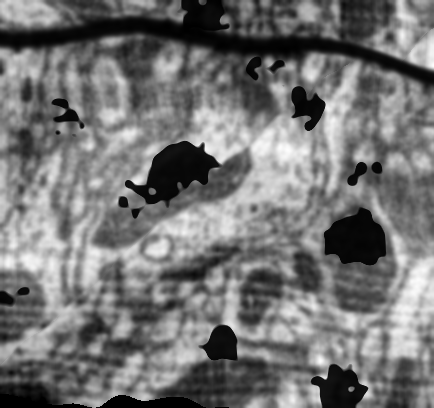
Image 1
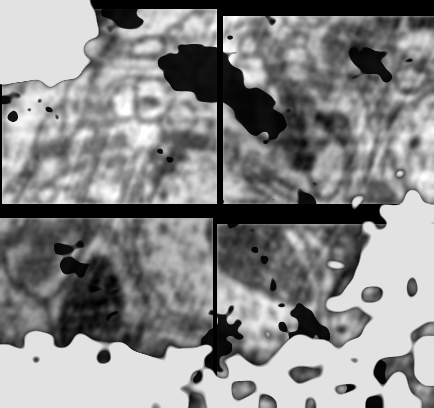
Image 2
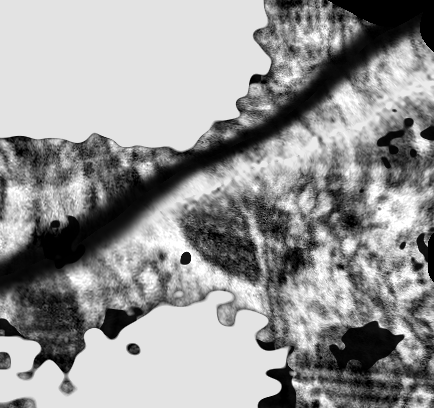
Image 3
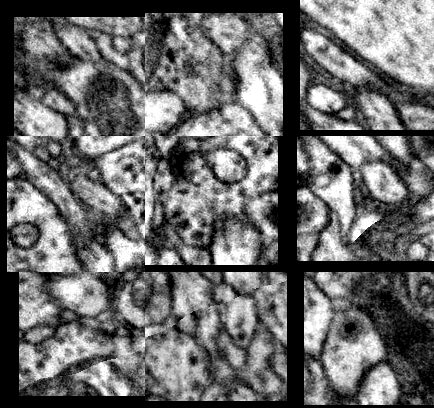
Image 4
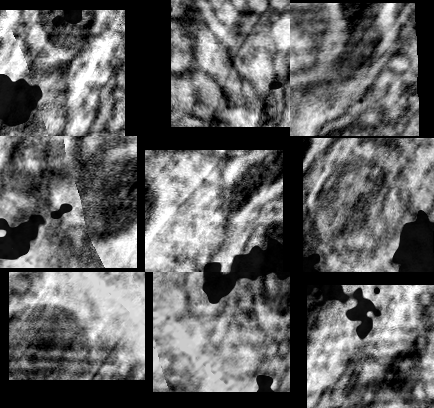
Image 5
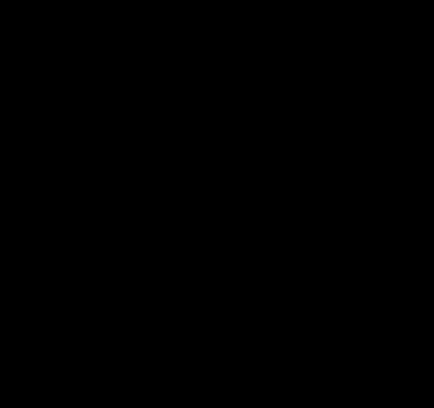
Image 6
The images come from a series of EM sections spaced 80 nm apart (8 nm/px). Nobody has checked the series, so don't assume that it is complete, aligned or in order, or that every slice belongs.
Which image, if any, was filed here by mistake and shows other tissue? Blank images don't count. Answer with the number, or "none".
4

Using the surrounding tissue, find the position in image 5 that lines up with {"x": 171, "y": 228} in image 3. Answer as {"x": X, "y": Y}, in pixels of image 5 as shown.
{"x": 164, "y": 227}

